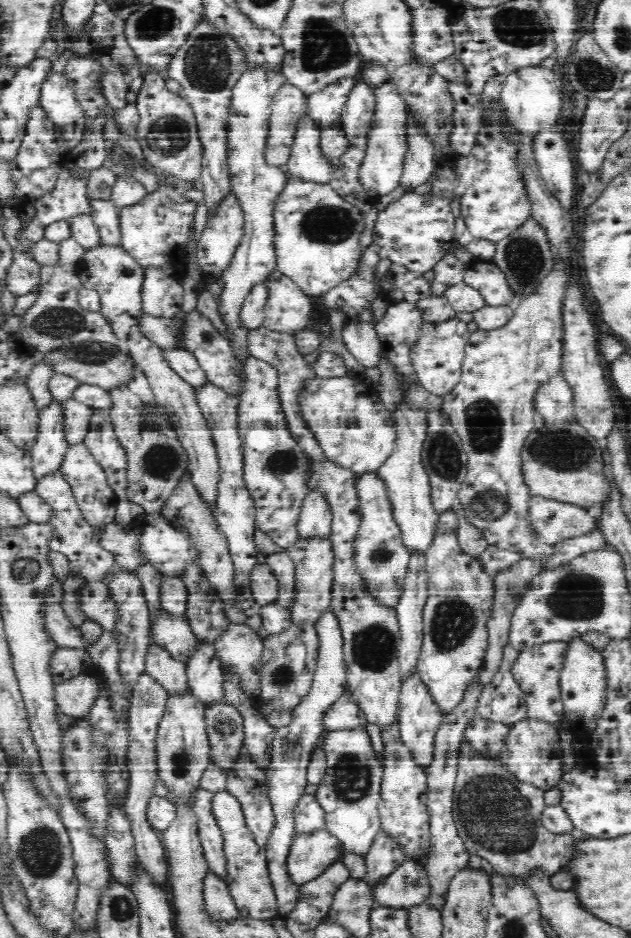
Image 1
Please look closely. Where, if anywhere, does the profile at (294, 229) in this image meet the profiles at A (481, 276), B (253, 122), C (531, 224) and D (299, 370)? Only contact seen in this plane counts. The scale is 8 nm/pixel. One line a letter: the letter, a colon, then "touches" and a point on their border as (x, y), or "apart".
A: apart
B: touches (274, 224)
C: apart
D: apart

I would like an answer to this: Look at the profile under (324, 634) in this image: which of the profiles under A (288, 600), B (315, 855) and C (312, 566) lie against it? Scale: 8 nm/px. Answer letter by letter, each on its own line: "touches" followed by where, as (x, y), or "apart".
A: apart
B: touches (286, 863)
C: touches (321, 614)

